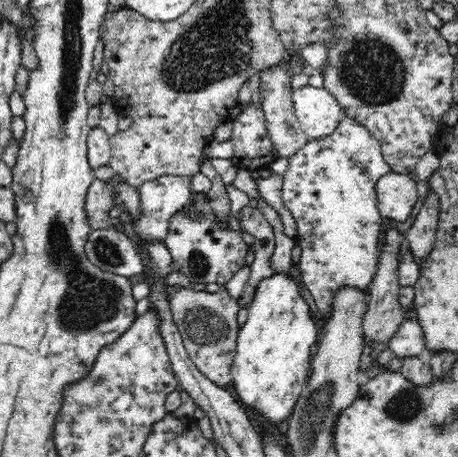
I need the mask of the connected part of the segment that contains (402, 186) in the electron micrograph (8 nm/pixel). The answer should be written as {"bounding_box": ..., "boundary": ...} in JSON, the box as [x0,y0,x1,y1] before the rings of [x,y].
{"bounding_box":[376,171,418,223],"boundary":[[[392,171],[376,184],[380,215],[396,223],[405,223],[418,202],[417,182],[405,174]]]}

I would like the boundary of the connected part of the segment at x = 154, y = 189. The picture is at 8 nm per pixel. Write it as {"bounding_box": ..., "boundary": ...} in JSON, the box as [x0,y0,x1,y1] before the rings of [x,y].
{"bounding_box":[133,175,195,242],"boundary":[[[160,175],[138,186],[144,216],[133,226],[141,240],[159,240],[159,242],[165,240],[172,215],[184,209],[195,193],[192,189],[192,177],[192,175]]]}

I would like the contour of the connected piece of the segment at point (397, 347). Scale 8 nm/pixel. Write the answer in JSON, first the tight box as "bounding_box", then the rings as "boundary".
{"bounding_box":[388,318,428,359],"boundary":[[[417,318],[405,319],[390,341],[388,349],[394,351],[400,359],[406,356],[426,356],[428,353],[424,329]]]}

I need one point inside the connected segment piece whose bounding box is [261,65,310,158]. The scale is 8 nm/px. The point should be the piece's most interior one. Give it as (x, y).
(282, 124)

